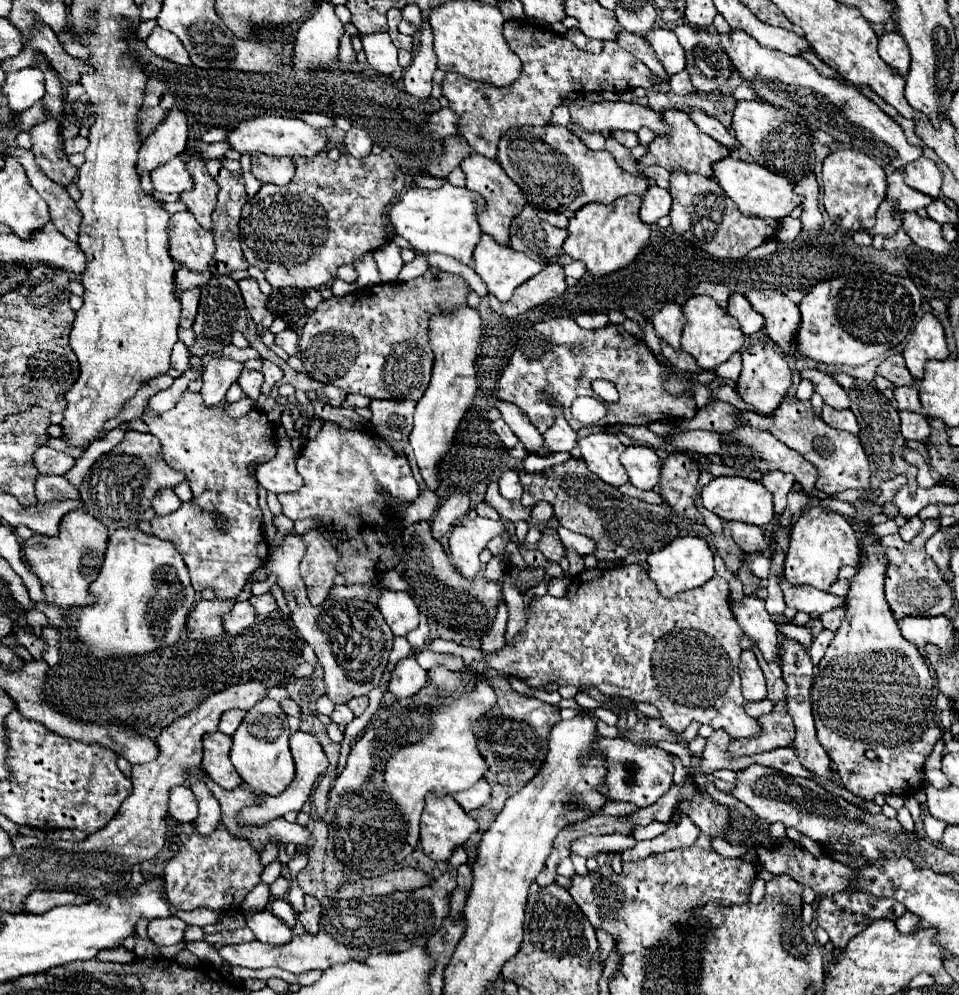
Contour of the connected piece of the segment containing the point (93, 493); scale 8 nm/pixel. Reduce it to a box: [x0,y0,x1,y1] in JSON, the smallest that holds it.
[79,430,185,530]

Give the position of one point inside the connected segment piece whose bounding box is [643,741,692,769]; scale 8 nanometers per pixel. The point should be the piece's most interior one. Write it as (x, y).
(679, 749)

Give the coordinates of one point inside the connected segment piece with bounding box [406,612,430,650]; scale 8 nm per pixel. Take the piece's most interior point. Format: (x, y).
(417, 638)

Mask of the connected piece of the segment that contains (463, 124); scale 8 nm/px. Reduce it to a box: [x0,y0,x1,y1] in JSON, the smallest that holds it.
[443,20,649,160]

